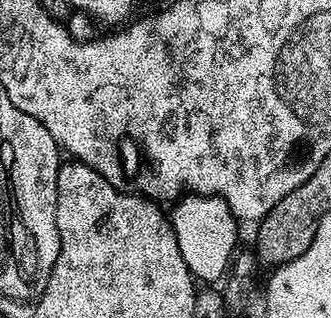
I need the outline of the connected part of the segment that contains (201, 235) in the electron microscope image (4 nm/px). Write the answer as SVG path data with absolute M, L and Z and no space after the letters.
M187 193L173 203L174 211L168 217L174 223L176 242L180 244L180 256L188 264L191 274L202 284L214 284L218 277L231 269L235 257L234 245L238 242L239 219L234 217L228 204L222 198L212 198L209 194Z

